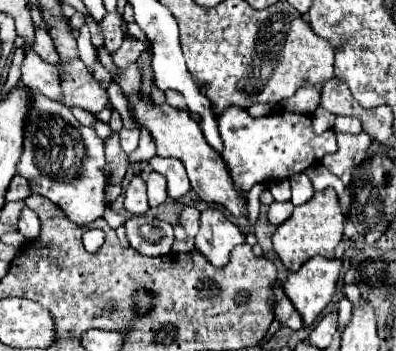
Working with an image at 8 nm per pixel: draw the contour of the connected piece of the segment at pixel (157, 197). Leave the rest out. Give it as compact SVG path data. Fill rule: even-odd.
M152 172L146 180L148 186L148 200L150 206L160 206L166 198L168 198L168 190L166 190L166 178L158 172Z

